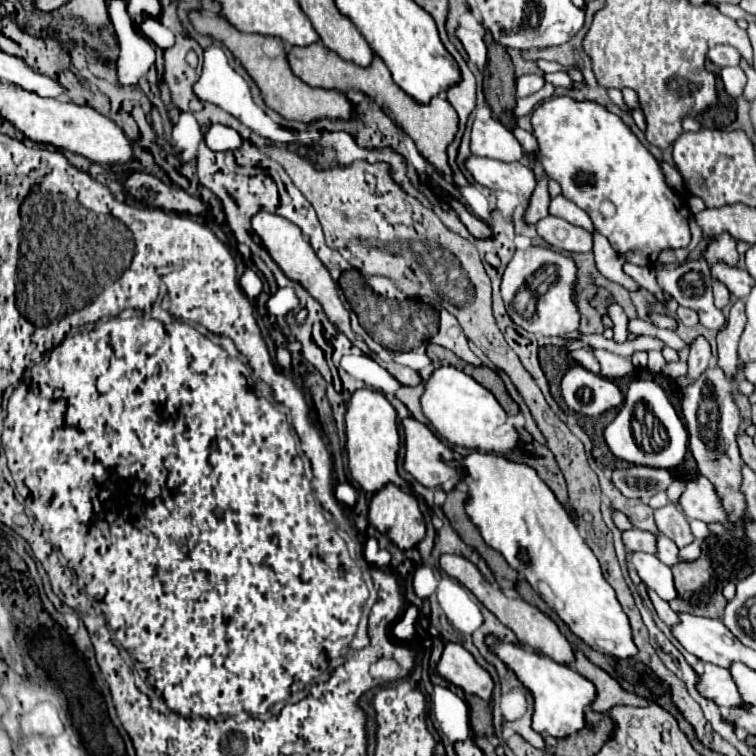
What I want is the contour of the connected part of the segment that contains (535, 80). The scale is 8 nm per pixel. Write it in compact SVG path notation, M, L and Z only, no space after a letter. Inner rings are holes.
M525 74L517 78L517 96L531 96L535 92L539 92L545 86L545 78L543 74Z

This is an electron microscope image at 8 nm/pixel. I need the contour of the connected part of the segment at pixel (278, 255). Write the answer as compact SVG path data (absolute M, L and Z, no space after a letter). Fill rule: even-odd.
M259 212L253 216L251 220L253 224L253 230L261 236L265 248L269 250L271 258L279 264L279 268L291 278L291 280L297 280L299 284L303 284L307 288L307 292L323 306L327 318L341 330L347 334L347 338L351 342L355 342L355 332L351 330L351 318L349 318L349 310L343 306L343 300L339 296L339 288L337 284L333 282L329 270L323 266L323 262L317 258L315 250L311 248L309 240L303 236L301 228L297 228L295 224L291 224L289 220L277 216L277 214L269 214L269 212Z

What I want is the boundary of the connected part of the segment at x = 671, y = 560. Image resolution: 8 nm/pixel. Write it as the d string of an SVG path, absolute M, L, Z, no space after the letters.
M659 534L659 538L657 538L657 546L659 546L659 560L663 562L663 564L667 564L667 566L677 566L677 564L681 564L683 560L679 558L679 548L675 546L675 542L671 542L667 536L663 536L663 534Z

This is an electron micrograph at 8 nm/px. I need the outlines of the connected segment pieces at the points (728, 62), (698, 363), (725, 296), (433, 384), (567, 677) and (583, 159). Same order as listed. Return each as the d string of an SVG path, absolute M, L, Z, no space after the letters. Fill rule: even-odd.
M723 44L723 46L713 46L713 48L709 50L709 58L711 58L717 66L737 66L739 60L741 60L741 54L739 54L737 48Z
M697 336L691 342L691 352L689 352L689 376L699 378L699 374L703 374L703 370L709 366L713 354L711 354L711 346L703 336Z
M713 282L713 294L715 294L715 306L717 308L725 308L729 304L729 290L721 284L721 282Z
M441 366L433 372L429 382L425 384L421 406L435 430L453 446L491 454L513 454L519 450L519 432L505 426L507 414L495 400L495 396L471 376L453 366Z
M487 638L489 648L499 654L499 658L517 674L517 678L523 682L523 686L533 694L535 698L535 712L533 712L533 730L539 734L549 734L553 738L567 738L585 726L585 708L591 706L597 698L597 688L593 682L583 678L581 674L573 672L571 666L563 666L553 662L547 656L541 656L537 652L529 652L521 644L505 644L497 638Z
M555 96L533 110L531 124L533 134L539 142L539 160L545 174L561 184L563 196L567 200L575 202L591 216L595 230L603 234L627 262L637 266L655 266L657 256L663 250L677 250L689 246L691 234L687 204L667 186L659 162L623 124L621 118L617 118L595 102L575 102L569 96ZM607 200L615 206L615 210L611 210L611 218L603 216L605 210L599 210L601 202Z

